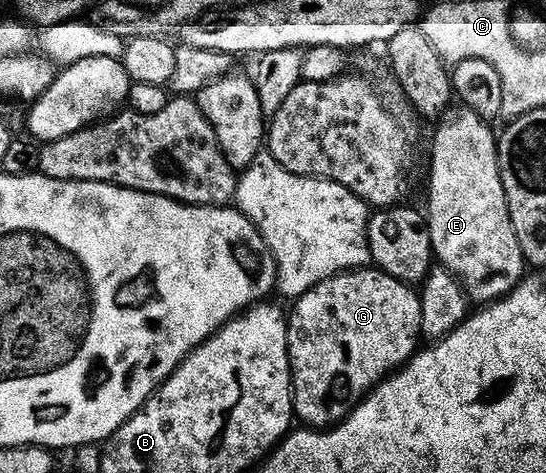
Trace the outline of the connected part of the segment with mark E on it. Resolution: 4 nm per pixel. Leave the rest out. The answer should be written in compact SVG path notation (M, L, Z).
M457 108L445 115L432 137L426 228L435 260L470 291L486 288L511 269L525 268L526 262L508 221L508 203L496 168L497 138L475 108Z

